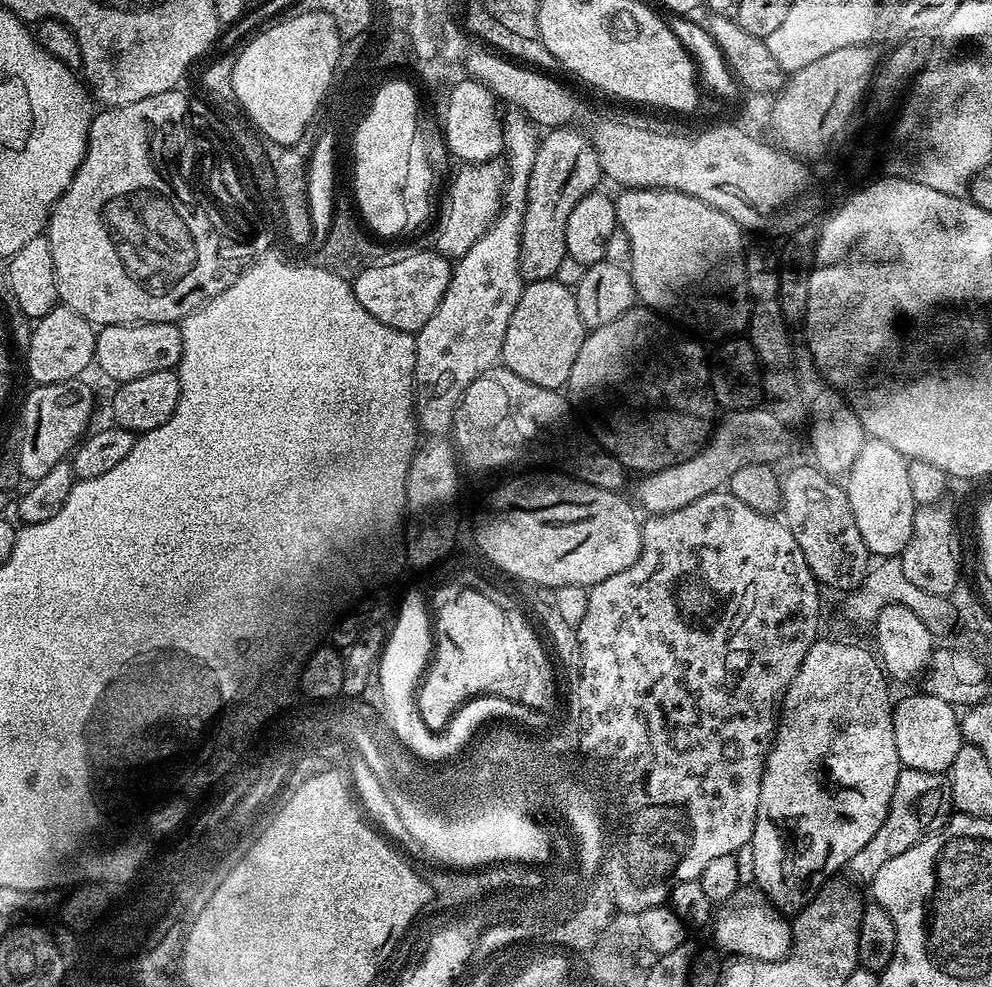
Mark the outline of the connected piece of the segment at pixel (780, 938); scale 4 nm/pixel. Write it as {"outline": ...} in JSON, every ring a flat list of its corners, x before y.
{"outline":[[742,886,724,904,717,907,710,931,715,942,730,956,758,958,762,962,780,960,792,949,792,925,789,917,770,903,755,886]]}

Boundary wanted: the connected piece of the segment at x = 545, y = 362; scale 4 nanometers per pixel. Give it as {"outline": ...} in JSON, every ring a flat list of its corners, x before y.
{"outline":[[555,278,534,280,525,283,518,306,514,306,514,314,510,314,500,360,503,367,526,382,560,390,567,385,570,370,574,370,574,361,578,358,578,350,582,350,585,335,575,291]]}

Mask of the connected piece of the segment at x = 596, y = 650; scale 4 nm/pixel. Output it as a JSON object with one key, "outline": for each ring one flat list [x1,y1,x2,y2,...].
{"outline":[[727,490,711,492,698,498,698,502,690,502,690,506,682,506,682,510,649,515,647,519,640,526,640,553,634,562,626,570,610,574,610,578,588,588,586,618,582,618,576,631,578,642,584,640,584,680,579,679,580,688,576,688,576,708,580,708,580,724,584,724,584,748,610,760,612,766,608,772,616,777,620,787,616,837,612,836,607,845,602,868,609,874,620,904,635,914,665,903,678,882,699,880,702,870,714,858,722,858,722,854,735,856,740,847,751,844,764,763,776,735,778,709,802,658,821,635,822,588,783,519,758,514,758,510,744,505]]}

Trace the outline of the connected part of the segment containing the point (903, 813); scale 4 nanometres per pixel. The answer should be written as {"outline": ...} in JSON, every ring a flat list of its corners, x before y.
{"outline":[[901,767,886,822,882,822,882,826,878,826,878,834,874,834,874,838,870,838,870,842,866,842,866,846,862,846,862,850,850,858,846,872,853,876,853,881,871,882,878,870,890,862,890,858,898,858,898,854,910,850,910,846,914,846,922,837,939,830,952,811,950,786,941,773]]}

